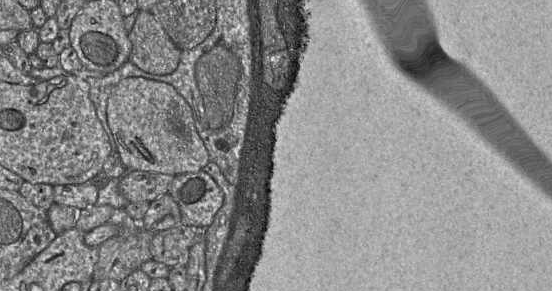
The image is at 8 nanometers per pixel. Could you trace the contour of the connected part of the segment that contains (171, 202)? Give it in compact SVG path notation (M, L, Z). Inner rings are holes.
M165 194L150 202L140 225L144 229L156 233L180 223L182 223L181 212L178 204L170 194Z

